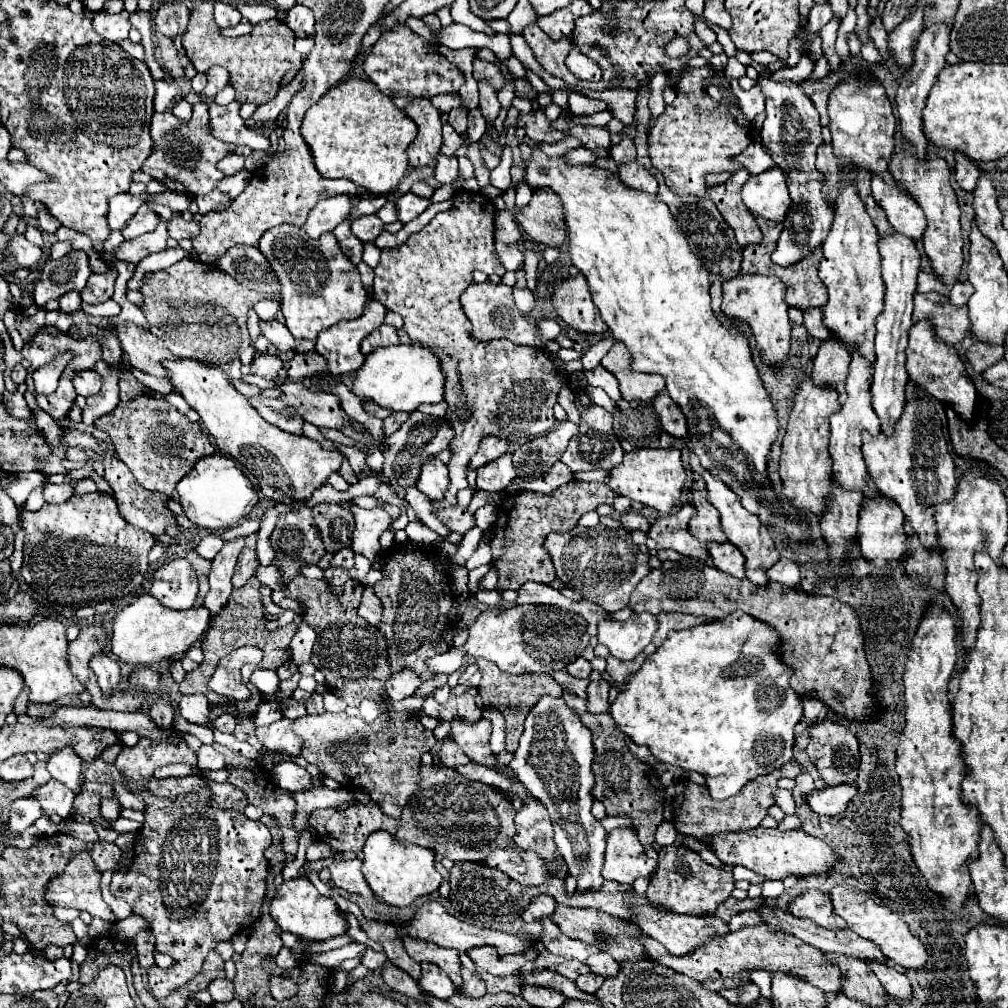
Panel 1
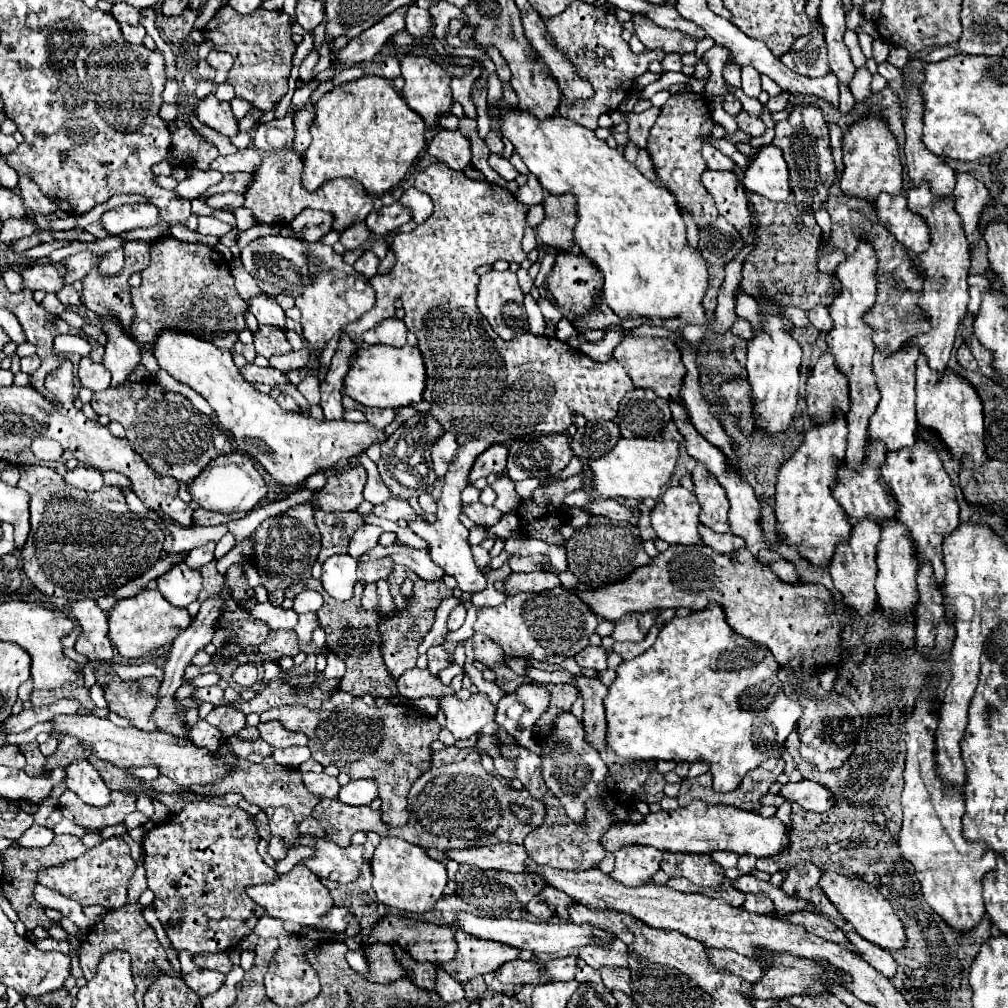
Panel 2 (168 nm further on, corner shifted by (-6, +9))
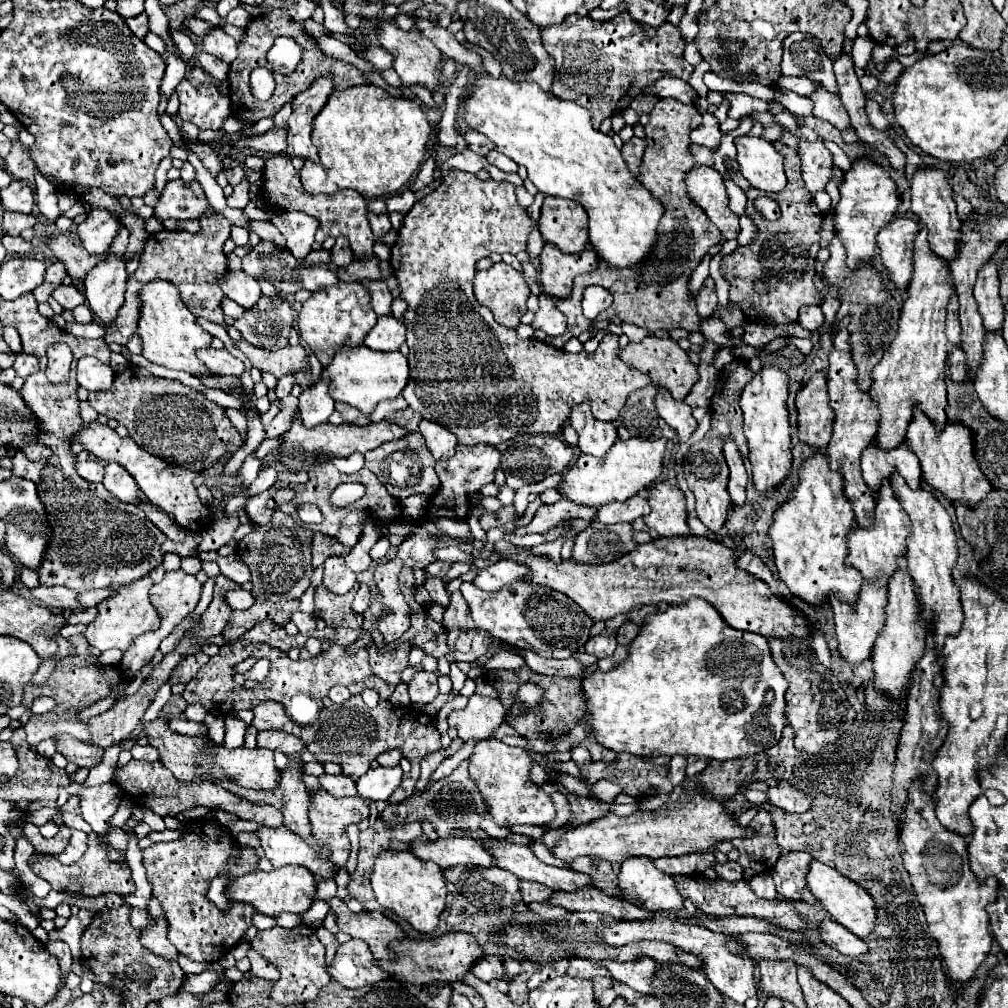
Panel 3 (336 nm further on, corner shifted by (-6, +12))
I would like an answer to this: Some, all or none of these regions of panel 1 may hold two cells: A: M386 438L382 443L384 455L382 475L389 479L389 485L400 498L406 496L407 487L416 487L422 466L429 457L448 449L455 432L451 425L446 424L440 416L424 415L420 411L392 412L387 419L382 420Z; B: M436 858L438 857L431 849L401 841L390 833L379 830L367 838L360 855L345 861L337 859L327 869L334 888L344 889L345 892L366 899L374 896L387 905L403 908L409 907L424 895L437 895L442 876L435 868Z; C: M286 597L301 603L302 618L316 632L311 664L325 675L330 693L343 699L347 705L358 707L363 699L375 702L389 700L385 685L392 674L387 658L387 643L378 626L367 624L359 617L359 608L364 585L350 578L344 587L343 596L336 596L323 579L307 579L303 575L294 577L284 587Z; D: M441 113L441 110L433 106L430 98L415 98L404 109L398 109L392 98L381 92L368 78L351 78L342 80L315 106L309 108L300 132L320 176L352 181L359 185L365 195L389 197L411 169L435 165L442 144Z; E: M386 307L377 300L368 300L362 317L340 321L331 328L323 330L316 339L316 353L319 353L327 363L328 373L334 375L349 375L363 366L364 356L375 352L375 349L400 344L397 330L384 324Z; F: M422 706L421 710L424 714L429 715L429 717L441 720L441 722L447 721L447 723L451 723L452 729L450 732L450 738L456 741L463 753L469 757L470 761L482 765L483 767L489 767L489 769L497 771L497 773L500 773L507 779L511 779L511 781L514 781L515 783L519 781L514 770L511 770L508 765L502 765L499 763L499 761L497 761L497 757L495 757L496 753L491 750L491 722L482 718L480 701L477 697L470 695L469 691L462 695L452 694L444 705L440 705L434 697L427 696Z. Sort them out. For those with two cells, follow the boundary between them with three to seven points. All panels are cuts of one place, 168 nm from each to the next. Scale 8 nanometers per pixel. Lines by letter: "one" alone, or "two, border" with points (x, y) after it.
A: two, border (411, 413), (396, 430), (386, 436)
B: two, border (359, 855), (362, 875), (373, 895)
C: one
D: two, border (401, 110), (417, 127), (416, 135), (406, 148), (406, 155), (411, 168)
E: two, border (384, 324), (372, 330), (360, 341), (359, 350), (363, 356)
F: two, border (482, 718), (474, 723), (466, 723), (463, 720), (455, 719), (451, 724)

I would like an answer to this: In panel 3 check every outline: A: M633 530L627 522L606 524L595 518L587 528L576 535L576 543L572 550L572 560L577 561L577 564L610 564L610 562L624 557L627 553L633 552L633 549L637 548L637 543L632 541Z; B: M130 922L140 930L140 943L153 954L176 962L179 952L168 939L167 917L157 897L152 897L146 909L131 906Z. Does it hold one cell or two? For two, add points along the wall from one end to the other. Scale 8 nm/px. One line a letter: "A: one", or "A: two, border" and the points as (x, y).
A: one
B: two, border (146, 909), (145, 911), (152, 920), (152, 923), (140, 930)

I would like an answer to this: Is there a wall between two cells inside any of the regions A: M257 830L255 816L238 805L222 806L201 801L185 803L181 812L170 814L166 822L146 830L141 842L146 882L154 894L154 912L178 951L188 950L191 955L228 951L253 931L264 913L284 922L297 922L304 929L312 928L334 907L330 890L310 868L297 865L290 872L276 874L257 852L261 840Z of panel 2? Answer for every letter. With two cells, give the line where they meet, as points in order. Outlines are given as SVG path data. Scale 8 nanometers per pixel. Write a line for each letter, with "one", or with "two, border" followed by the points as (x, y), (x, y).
A: two, border (278, 876), (272, 881), (253, 884), (246, 889), (247, 894), (266, 912)

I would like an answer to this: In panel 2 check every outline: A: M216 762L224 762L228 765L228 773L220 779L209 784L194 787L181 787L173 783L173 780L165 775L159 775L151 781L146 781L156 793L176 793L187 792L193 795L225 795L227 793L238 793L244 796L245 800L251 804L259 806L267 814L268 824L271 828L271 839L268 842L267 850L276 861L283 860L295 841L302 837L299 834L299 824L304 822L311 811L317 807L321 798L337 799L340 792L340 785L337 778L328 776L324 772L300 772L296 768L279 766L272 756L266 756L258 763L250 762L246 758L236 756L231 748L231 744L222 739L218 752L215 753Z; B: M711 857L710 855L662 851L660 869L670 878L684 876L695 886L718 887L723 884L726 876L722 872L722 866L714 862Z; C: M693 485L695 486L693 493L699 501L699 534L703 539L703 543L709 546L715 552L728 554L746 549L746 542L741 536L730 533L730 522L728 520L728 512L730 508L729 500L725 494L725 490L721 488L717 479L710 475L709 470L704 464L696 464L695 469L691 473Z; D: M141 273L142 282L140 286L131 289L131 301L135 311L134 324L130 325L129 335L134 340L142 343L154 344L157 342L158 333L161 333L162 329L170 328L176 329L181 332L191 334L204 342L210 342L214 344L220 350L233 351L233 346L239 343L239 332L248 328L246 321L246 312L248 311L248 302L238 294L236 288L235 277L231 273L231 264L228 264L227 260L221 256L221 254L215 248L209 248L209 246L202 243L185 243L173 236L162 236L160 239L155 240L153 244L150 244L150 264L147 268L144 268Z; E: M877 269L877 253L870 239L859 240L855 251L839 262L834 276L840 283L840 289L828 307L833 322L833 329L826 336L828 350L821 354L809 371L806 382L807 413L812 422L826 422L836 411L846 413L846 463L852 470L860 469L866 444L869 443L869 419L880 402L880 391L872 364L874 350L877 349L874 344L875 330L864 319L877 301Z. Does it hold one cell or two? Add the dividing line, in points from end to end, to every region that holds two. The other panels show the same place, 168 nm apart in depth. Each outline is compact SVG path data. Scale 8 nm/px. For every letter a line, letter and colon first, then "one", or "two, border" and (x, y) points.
A: two, border (300, 772), (304, 786), (320, 798)
B: one
C: two, border (702, 524), (717, 532), (729, 532)
D: one
E: two, border (828, 349), (833, 356), (835, 365), (847, 377), (849, 406), (846, 413)

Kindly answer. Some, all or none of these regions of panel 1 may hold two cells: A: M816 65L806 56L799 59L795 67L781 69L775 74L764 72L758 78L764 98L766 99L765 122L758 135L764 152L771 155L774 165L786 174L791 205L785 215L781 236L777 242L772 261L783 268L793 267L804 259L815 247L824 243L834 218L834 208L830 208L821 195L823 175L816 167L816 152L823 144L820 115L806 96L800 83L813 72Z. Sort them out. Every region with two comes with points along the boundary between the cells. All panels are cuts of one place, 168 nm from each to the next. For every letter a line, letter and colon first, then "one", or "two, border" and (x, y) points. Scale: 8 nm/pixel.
A: two, border (771, 74), (770, 76), (776, 81), (789, 79), (799, 83)

